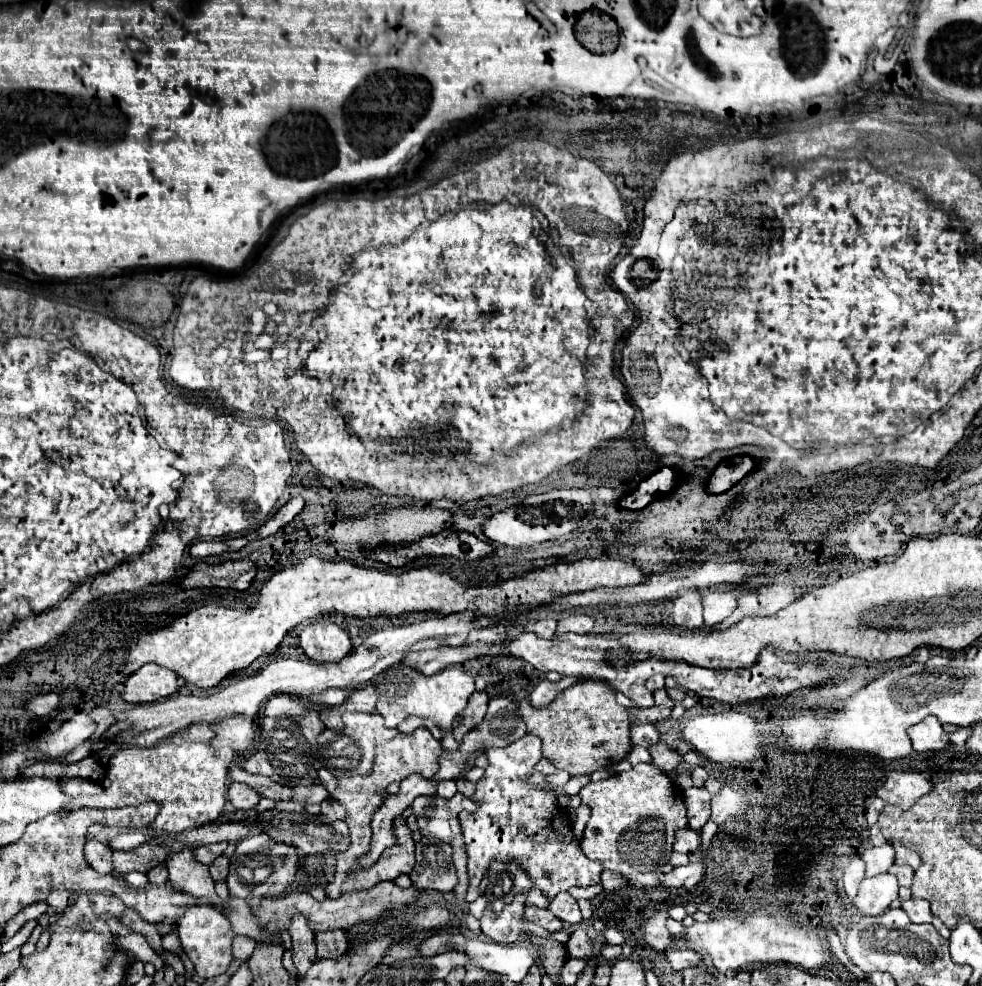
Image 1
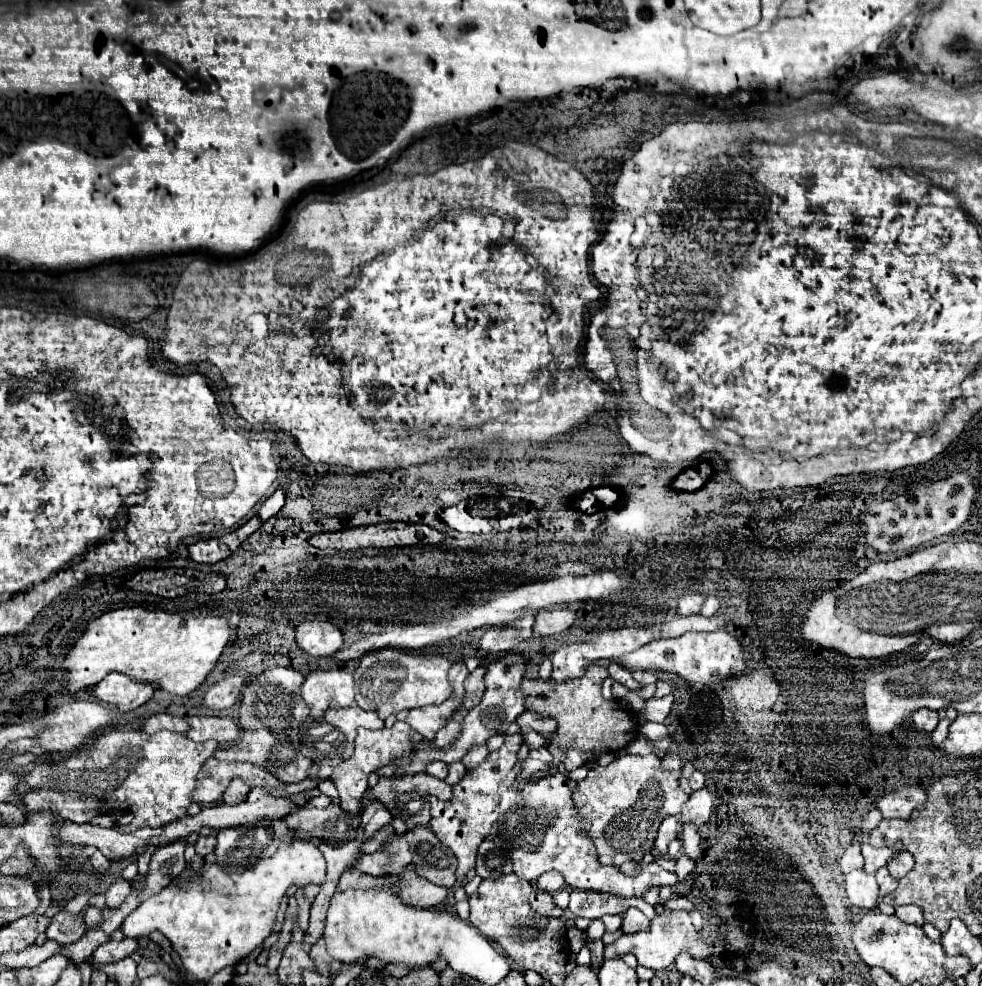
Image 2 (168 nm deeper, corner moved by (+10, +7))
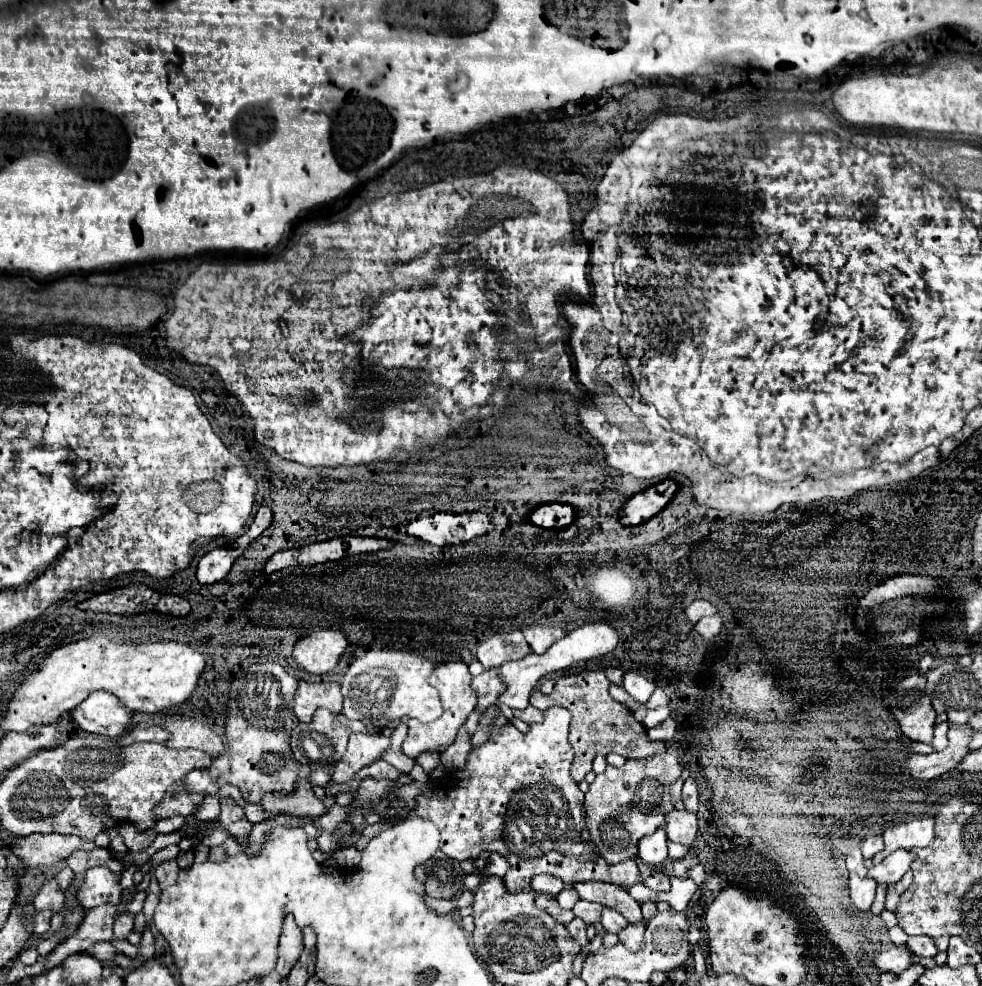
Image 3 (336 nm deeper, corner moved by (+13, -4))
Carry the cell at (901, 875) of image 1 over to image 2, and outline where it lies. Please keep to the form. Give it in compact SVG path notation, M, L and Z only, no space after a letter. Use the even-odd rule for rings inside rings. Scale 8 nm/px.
M881 868L877 872L877 882L879 882L879 894L885 896L885 894L891 894L895 888L897 888L897 880L891 878L889 870L887 868Z

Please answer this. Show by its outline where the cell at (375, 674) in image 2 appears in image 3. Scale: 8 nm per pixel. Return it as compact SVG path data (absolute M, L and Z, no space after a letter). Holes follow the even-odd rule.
M366 651L362 657L356 657L352 661L348 673L342 679L342 695L344 695L342 713L348 719L358 719L366 725L372 723L378 729L386 727L390 721L396 721L404 715L414 717L422 723L430 723L430 721L438 719L440 713L442 713L438 691L428 683L428 677L432 675L432 669L436 669L436 665L432 661L416 657L412 653L404 653L404 651Z

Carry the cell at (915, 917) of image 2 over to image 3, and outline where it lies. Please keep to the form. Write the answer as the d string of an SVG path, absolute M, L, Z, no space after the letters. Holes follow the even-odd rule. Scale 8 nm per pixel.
M918 935L916 937L908 937L906 945L918 957L934 957L938 953L934 941L930 937L924 937L924 935L922 937L918 937Z

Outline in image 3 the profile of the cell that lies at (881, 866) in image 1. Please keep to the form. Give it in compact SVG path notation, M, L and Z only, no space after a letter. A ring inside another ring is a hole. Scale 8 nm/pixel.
M898 849L892 855L884 857L880 863L872 865L868 869L868 877L872 877L876 883L896 883L910 869L912 861L914 861L914 857L910 851Z

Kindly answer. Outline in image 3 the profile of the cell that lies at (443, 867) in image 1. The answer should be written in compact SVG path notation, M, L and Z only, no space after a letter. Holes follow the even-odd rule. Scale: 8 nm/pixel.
M438 851L432 859L424 863L426 867L426 895L430 897L442 897L452 899L456 897L464 887L464 871L460 869L460 863L446 857L442 851Z

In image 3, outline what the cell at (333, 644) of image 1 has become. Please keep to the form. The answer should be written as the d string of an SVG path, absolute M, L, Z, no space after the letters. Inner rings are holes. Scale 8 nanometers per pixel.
M314 631L294 645L294 659L308 673L324 675L336 667L340 655L346 651L346 645L346 637L338 631Z

